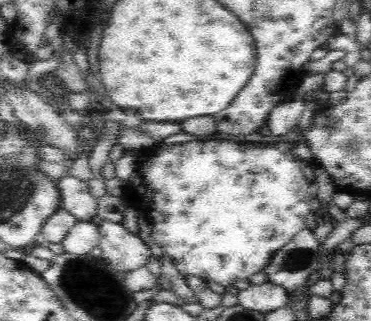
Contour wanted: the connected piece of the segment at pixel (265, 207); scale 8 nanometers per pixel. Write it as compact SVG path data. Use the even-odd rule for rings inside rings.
M194 140L171 146L156 146L148 161L139 164L138 169L128 179L128 185L124 187L122 195L126 207L132 205L143 219L145 231L144 238L160 254L170 256L174 266L183 277L197 277L204 282L216 282L230 288L238 281L248 281L248 278L260 271L264 271L271 262L271 255L280 251L300 231L307 228L311 218L310 206L310 182L302 174L302 164L292 154L280 152L276 145L270 143L234 142L233 140Z

